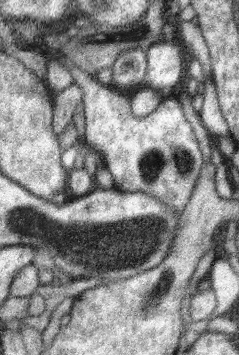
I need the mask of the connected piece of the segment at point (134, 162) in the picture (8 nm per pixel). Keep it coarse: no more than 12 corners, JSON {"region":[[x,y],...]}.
{"region":[[74,70],[86,142],[121,192],[182,214],[202,146],[172,95],[137,118],[133,97]]}

